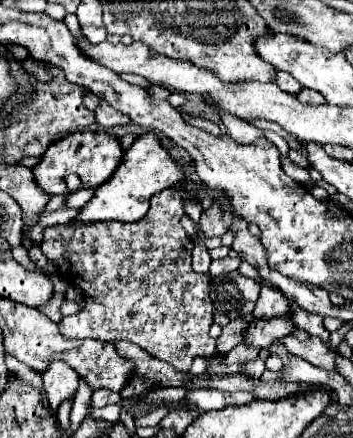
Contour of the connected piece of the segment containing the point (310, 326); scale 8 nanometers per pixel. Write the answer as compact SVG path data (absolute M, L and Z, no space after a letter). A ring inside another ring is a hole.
M289 301L289 303L291 303L291 311L289 311L291 321L293 321L297 327L305 329L307 333L321 337L323 343L329 345L329 331L323 327L323 317L321 317L321 315L315 315L315 313L309 313L309 311L301 309L299 305L293 305L293 301Z

